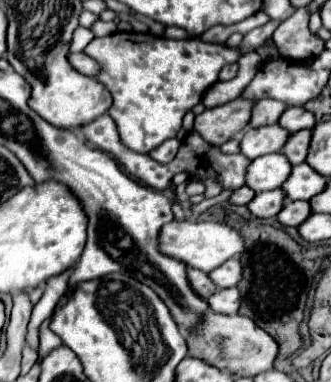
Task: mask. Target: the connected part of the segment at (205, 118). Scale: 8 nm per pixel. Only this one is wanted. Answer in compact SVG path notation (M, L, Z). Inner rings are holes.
M236 98L228 104L204 110L196 116L194 130L212 146L220 148L224 142L234 138L250 124L254 100L250 98Z

